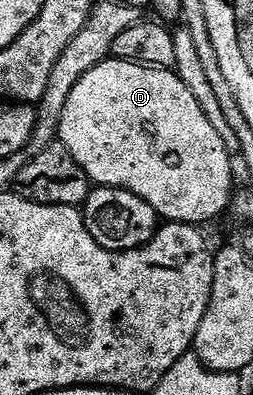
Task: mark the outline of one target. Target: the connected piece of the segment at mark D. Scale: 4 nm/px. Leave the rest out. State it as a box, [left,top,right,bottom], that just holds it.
[58,58,235,226]

